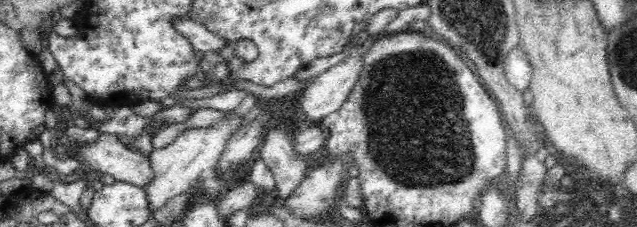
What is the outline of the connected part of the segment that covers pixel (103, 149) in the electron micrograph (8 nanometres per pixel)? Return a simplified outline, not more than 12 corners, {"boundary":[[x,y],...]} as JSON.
{"boundary":[[115,134],[74,146],[74,158],[106,180],[146,188],[149,157]]}

